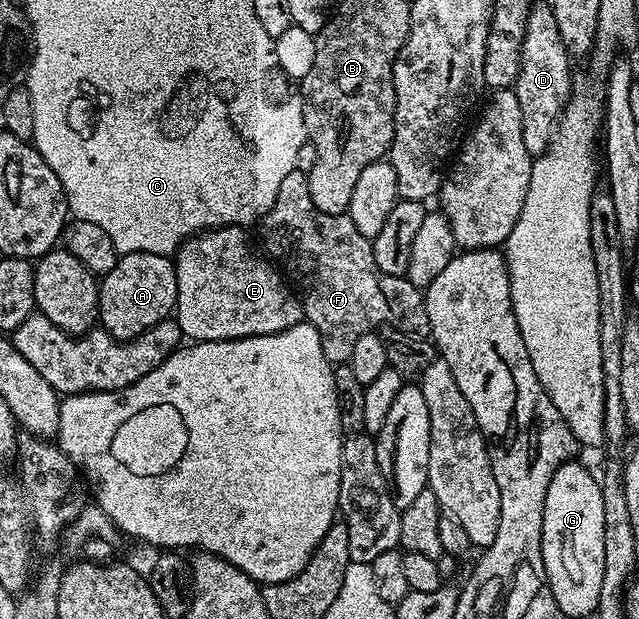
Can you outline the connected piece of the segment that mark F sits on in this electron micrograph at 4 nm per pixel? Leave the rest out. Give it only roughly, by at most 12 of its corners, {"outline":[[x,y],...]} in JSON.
{"outline":[[304,170],[259,220],[329,363],[388,323],[429,335],[422,288],[315,209]]}

